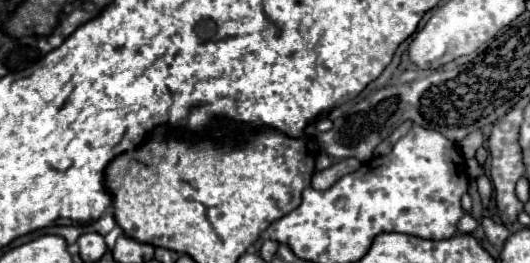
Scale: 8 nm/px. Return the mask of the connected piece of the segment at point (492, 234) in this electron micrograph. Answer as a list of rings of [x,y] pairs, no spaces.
[[[483,219],[483,229],[485,229],[489,243],[495,247],[501,247],[509,237],[509,229],[503,223],[493,223],[493,219],[489,219],[489,221]]]

